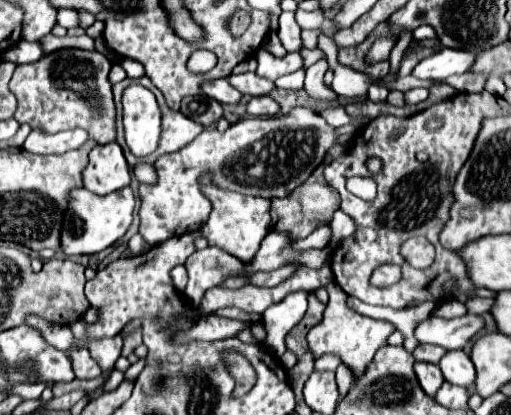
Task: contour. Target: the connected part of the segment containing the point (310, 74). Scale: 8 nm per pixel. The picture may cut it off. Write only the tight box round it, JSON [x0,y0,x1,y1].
[304,60,340,102]

